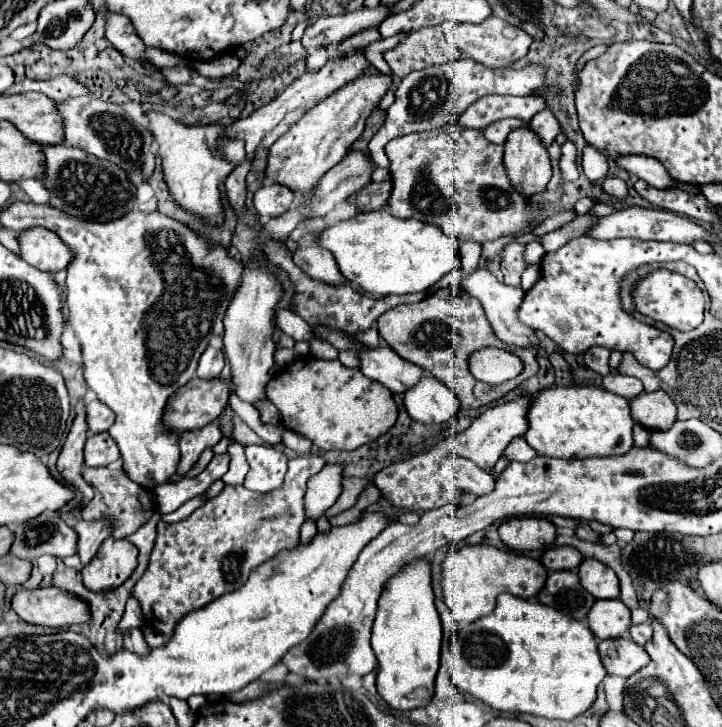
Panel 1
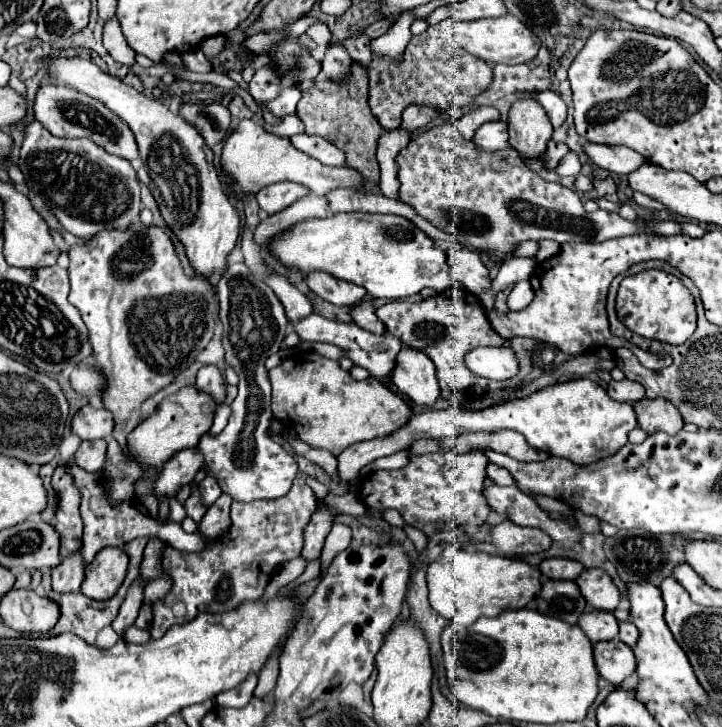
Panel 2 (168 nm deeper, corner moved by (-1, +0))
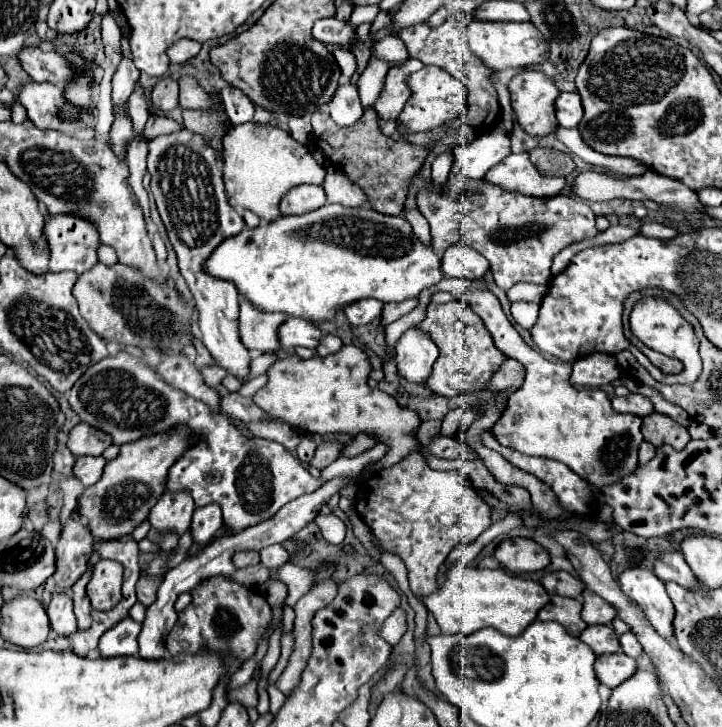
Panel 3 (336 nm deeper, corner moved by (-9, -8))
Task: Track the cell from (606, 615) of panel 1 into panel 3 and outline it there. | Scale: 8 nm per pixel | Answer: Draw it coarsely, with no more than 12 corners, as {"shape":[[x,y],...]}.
{"shape":[[589,625],[579,639],[595,655],[617,653],[611,625]]}

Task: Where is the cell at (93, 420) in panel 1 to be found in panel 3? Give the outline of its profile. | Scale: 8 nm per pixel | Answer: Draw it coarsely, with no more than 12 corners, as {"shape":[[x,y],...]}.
{"shape":[[87,423],[69,431],[75,457],[101,455],[111,437]]}

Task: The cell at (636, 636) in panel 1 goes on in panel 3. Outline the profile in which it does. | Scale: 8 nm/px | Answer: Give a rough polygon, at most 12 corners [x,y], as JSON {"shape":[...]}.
{"shape":[[631,631],[619,637],[621,651],[635,657],[643,653]]}

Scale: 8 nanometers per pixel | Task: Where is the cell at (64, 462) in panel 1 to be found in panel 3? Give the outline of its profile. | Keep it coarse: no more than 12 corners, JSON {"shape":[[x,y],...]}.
{"shape":[[69,519],[55,549],[55,593],[89,569],[93,535]]}

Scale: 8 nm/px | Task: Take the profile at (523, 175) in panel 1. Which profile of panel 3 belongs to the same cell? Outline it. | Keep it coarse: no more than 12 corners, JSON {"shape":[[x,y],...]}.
{"shape":[[521,69],[507,87],[529,135],[557,129],[559,89],[545,73]]}

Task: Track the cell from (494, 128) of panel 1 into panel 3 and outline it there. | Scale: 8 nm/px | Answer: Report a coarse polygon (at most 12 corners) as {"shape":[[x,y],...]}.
{"shape":[[492,80],[501,121],[473,143],[453,149],[449,175],[483,179],[493,165],[511,155],[513,129],[510,92]]}

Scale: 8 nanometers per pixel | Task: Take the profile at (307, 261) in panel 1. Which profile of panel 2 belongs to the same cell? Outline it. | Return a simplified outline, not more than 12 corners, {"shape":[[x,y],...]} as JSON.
{"shape":[[325,271],[305,275],[321,299],[351,307],[367,295],[363,287],[333,279]]}

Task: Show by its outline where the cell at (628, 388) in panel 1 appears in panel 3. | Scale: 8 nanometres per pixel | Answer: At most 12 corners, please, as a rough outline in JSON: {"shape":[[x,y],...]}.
{"shape":[[631,393],[615,397],[617,413],[637,417],[653,413],[653,403],[643,395]]}

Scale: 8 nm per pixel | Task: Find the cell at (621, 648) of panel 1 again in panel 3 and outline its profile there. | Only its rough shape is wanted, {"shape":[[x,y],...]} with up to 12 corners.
{"shape":[[619,653],[597,657],[599,683],[615,689],[635,673],[633,657]]}

